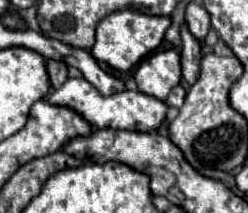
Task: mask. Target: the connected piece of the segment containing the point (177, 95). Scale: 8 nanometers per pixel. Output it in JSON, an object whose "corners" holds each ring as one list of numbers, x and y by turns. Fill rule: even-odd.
{"corners":[[177,86,177,88,173,88,173,90,169,92,165,104,167,104,167,106,173,106,173,108,181,108,183,100,185,100,185,88]]}

